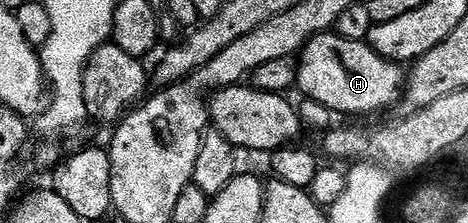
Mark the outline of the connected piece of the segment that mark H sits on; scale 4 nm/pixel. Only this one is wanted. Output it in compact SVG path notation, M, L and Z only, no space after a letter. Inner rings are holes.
M334 31L323 32L303 47L301 63L298 65L298 91L303 91L315 104L328 108L331 112L348 112L351 116L363 116L366 112L379 112L400 99L405 83L405 72L396 61L387 60L371 49L371 45L362 40L341 38Z

